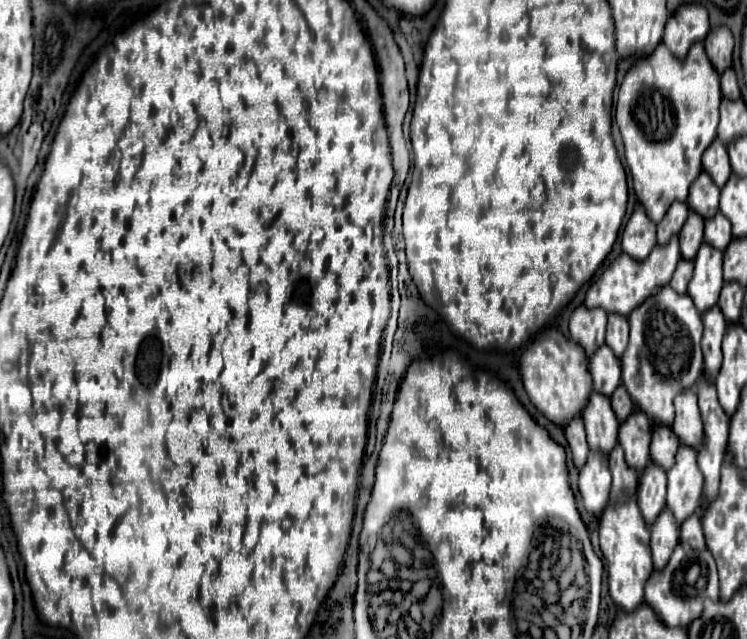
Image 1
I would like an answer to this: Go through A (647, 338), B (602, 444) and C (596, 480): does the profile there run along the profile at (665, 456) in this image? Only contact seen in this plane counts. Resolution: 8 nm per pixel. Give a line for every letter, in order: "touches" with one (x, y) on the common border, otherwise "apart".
A: touches (663, 425)
B: apart
C: apart

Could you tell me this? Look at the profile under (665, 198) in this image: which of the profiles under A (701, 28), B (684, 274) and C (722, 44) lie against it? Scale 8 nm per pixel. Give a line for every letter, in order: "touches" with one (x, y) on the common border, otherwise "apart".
A: touches (677, 57)
B: apart
C: touches (709, 60)

